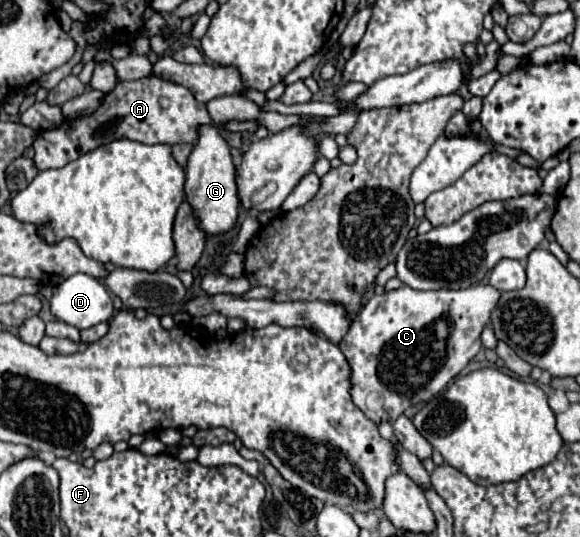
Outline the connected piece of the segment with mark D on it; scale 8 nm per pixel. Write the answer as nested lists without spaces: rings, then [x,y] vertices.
[[[74,274],[74,276],[66,278],[64,282],[60,282],[58,286],[54,286],[50,308],[58,320],[62,320],[70,326],[76,326],[78,330],[92,328],[100,322],[110,322],[110,318],[114,314],[110,292],[106,290],[106,286],[100,280],[96,280],[88,274]]]

